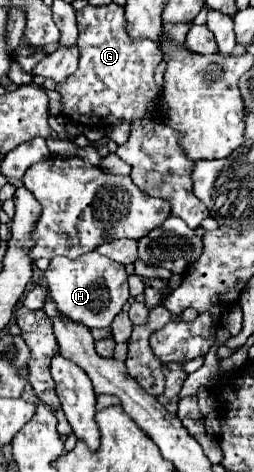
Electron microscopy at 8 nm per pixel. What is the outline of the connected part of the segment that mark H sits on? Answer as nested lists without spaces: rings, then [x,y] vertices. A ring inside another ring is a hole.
[[[89,252],[77,260],[65,256],[55,256],[45,270],[45,280],[49,294],[57,302],[57,308],[71,320],[85,324],[87,328],[105,328],[121,312],[123,304],[129,300],[127,272],[125,266],[101,256],[99,252]]]

